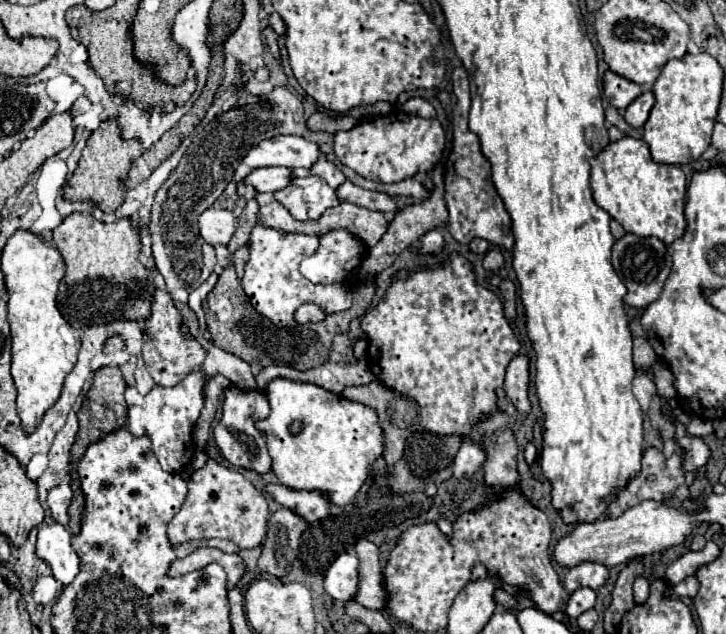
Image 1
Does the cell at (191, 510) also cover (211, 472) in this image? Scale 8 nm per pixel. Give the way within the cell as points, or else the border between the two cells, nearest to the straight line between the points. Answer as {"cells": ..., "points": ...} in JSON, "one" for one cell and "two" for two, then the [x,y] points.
{"cells":"one","points":[[192,510],[207,479]]}

